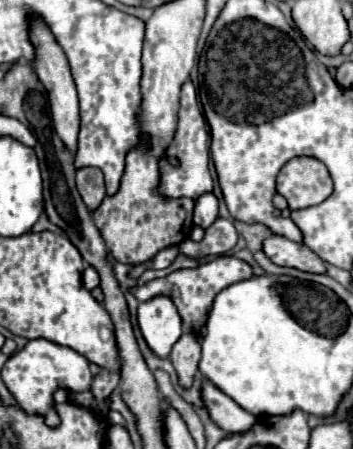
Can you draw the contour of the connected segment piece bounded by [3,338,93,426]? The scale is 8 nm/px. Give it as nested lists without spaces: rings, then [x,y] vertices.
[[[37,338],[37,340],[29,340],[23,350],[9,356],[9,360],[3,366],[3,382],[13,392],[17,404],[27,414],[41,414],[41,416],[45,416],[47,424],[55,426],[55,424],[59,424],[59,418],[53,412],[53,392],[59,386],[67,388],[69,392],[89,390],[93,376],[91,376],[87,358],[83,358],[81,354],[77,354],[71,348]]]

